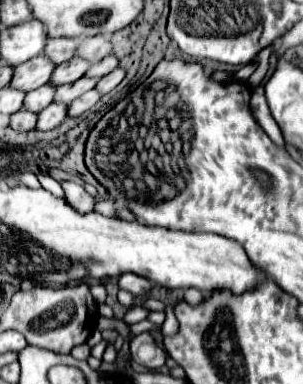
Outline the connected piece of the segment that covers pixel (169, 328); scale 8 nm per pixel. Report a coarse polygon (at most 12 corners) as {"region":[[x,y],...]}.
{"region":[[171,305],[165,307],[165,323],[163,335],[175,335],[179,331]]}

